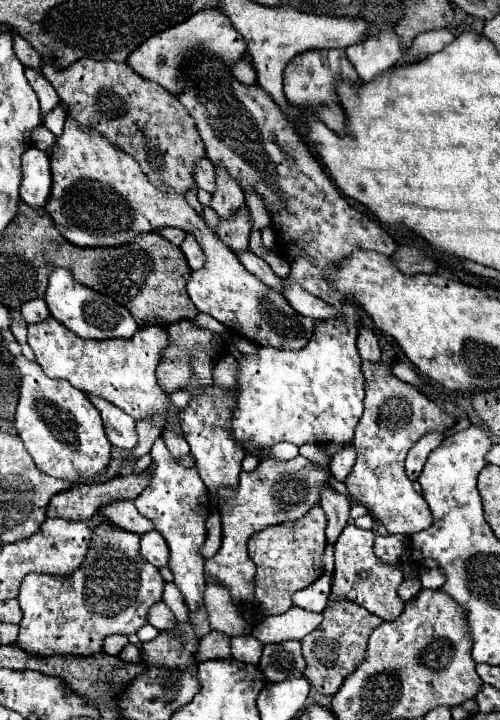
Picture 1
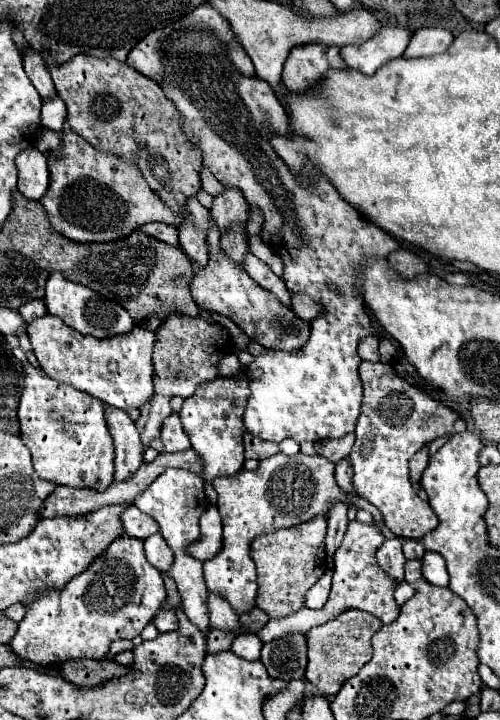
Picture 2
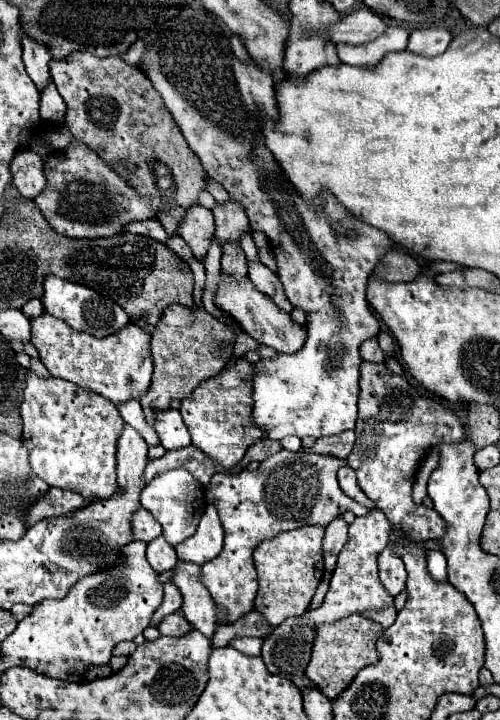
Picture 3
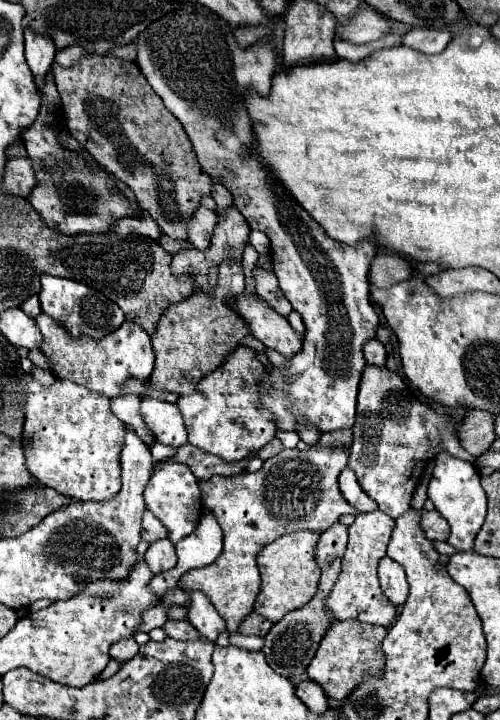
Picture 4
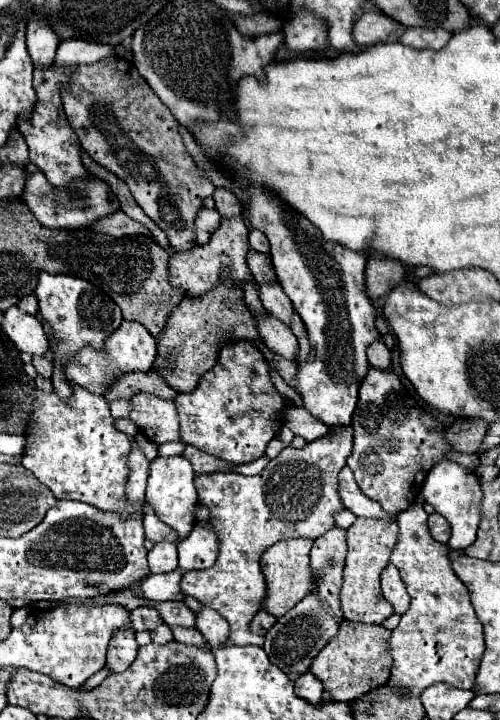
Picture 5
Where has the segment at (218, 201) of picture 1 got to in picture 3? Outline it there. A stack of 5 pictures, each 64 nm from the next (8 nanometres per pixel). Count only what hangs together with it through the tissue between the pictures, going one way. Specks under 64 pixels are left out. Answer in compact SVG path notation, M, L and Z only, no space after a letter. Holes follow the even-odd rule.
M230 198L226 202L218 202L212 208L214 220L216 220L216 238L220 242L224 240L240 240L240 236L250 228L248 216L238 200Z

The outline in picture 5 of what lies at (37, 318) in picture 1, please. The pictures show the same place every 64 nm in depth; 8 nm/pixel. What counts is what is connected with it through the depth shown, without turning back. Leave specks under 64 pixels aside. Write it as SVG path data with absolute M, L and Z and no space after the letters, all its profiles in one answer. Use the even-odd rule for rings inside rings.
M34 294L24 296L18 306L20 306L22 312L26 312L26 314L30 314L30 316L36 316L36 314L38 314L38 300L36 300Z

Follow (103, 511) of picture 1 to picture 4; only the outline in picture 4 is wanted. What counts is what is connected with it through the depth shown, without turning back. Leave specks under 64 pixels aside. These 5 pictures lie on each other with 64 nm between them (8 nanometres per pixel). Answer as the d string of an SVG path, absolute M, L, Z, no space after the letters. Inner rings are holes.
M144 512L142 516L142 532L140 532L142 540L146 542L156 542L160 538L166 538L166 528L160 524L160 520L156 516L152 516L152 512Z

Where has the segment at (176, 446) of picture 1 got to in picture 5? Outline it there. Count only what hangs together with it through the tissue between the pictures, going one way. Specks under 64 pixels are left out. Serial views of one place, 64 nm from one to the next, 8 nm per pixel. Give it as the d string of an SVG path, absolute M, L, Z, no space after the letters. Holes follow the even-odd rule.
M154 394L132 396L132 422L156 444L180 440L180 418L174 402Z

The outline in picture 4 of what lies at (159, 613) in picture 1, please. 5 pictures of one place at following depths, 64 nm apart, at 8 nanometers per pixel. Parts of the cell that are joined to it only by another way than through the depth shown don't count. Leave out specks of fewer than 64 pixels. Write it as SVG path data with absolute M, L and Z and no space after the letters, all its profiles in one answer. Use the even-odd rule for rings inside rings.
M166 620L162 630L170 638L176 638L176 640L192 640L192 638L200 636L200 632L196 632L196 628L192 628L192 624L188 620Z

